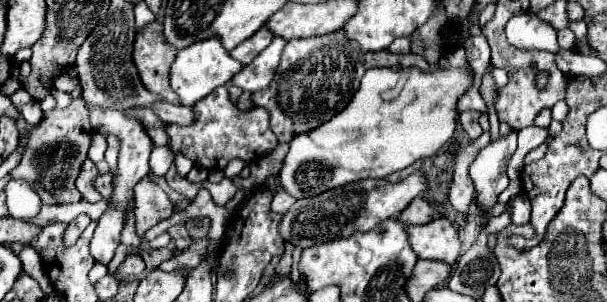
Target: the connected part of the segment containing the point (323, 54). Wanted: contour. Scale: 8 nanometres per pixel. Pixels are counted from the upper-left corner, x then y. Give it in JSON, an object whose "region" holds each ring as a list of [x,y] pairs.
{"region":[[[339,29],[313,39],[289,41],[271,85],[253,93],[253,105],[265,107],[269,111],[271,131],[277,135],[279,143],[289,143],[293,135],[311,131],[345,109],[359,89],[361,77],[371,67],[419,67],[423,71],[429,71],[429,63],[421,55],[393,55],[387,49],[365,53],[361,51],[361,47],[357,47],[357,43],[345,39],[345,31]]]}

